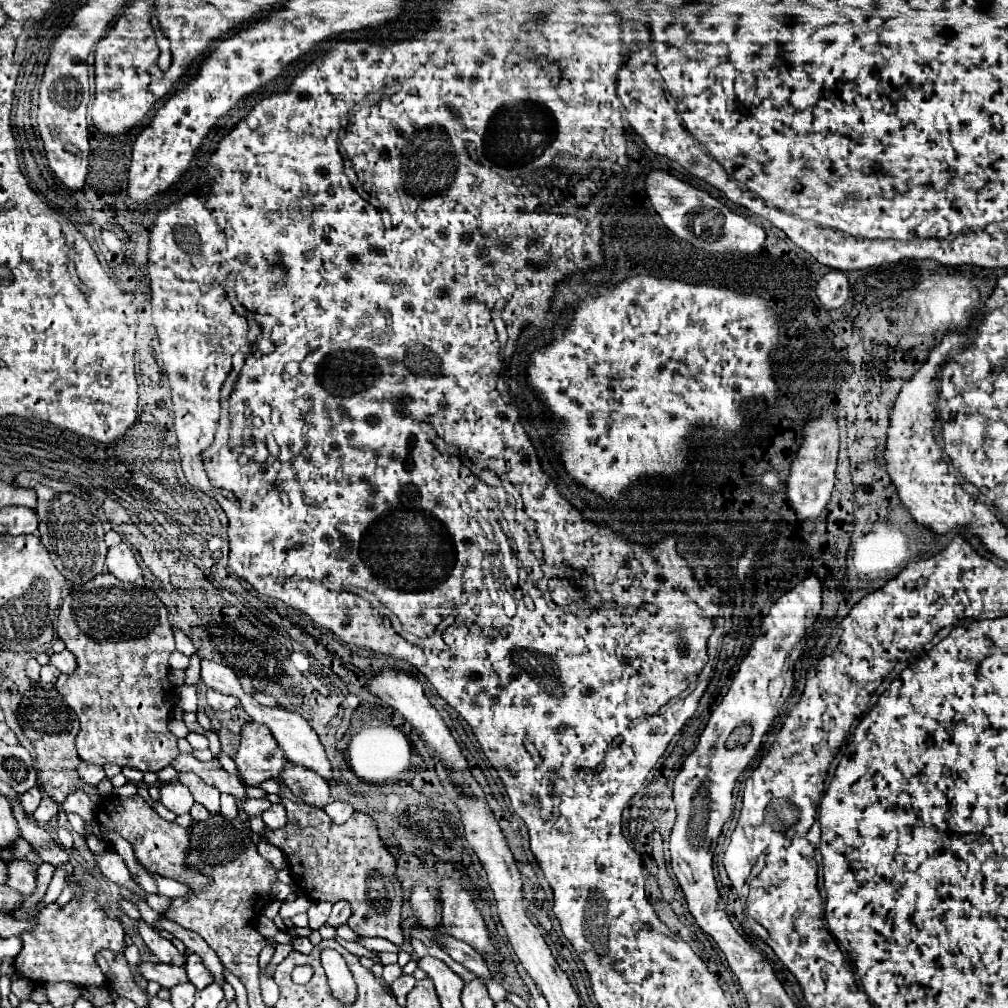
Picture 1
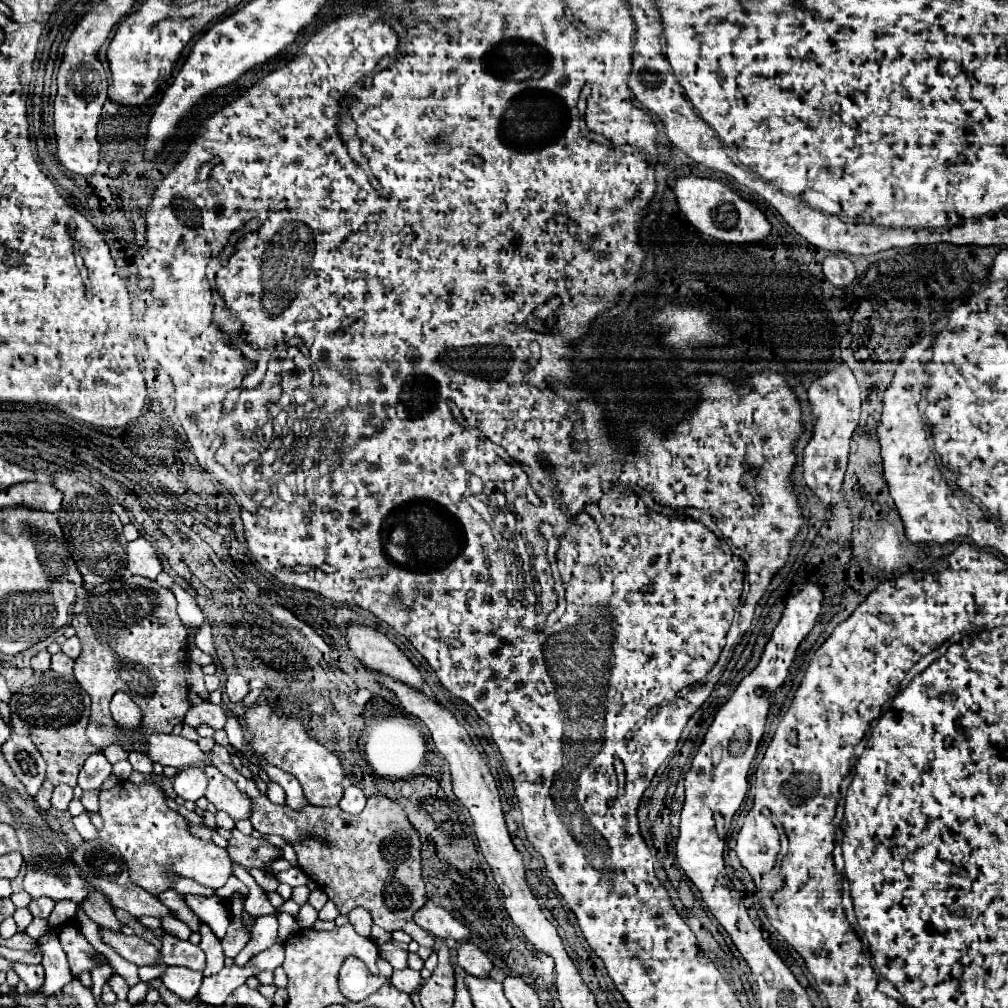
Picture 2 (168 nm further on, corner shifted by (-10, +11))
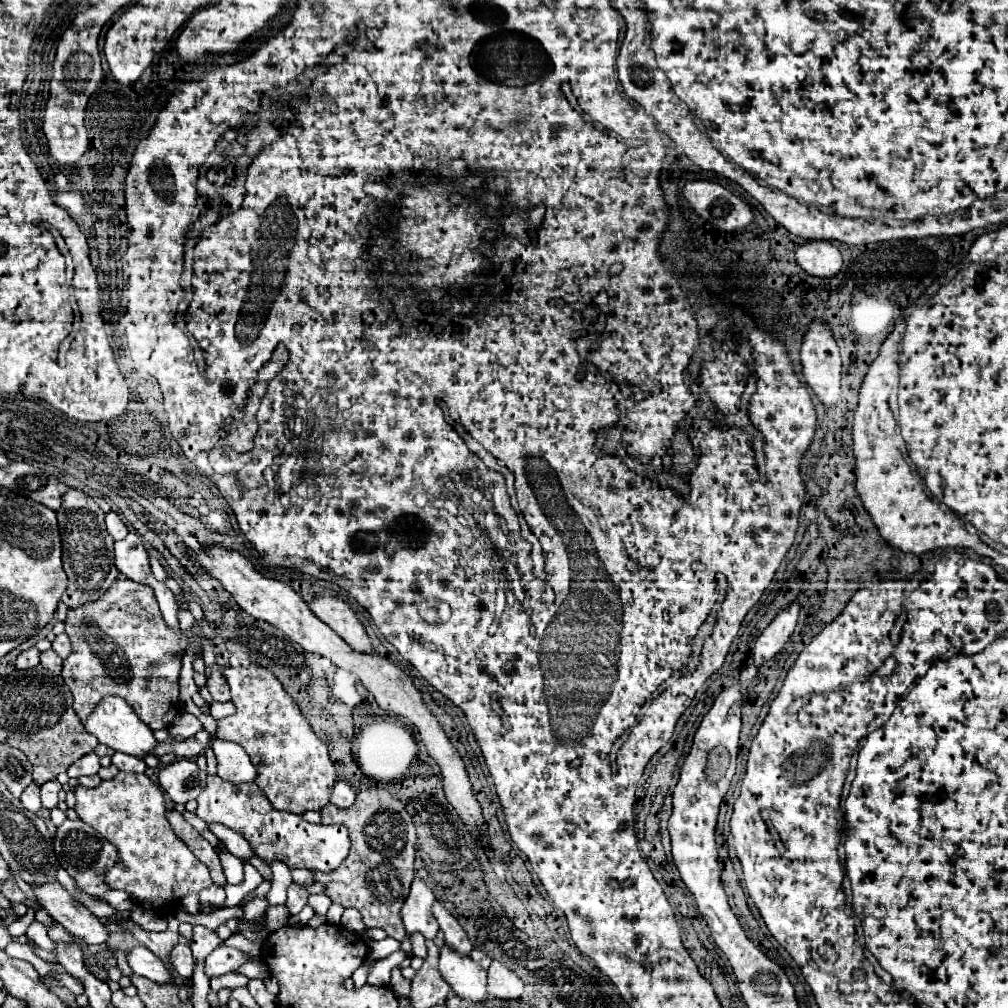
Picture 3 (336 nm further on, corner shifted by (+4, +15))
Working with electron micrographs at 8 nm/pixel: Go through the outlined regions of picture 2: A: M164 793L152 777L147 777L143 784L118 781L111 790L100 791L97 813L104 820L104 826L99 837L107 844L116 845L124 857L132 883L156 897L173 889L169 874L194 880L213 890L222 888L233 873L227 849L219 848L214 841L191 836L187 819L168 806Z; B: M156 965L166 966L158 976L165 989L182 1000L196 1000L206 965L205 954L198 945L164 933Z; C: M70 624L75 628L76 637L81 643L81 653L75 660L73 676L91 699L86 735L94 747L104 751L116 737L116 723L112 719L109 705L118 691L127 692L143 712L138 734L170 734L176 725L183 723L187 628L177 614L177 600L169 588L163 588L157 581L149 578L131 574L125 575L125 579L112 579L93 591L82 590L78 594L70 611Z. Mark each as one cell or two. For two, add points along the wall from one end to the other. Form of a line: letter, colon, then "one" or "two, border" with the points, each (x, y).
A: one
B: two, border (166, 966), (172, 964), (201, 971)
C: one

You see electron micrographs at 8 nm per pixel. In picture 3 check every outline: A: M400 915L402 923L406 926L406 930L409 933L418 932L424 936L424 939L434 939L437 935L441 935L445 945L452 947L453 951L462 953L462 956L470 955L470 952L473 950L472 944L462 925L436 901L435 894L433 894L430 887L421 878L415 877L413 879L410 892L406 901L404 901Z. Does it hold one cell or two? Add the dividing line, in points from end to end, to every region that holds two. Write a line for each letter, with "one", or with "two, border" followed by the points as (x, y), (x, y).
A: two, border (435, 900), (432, 912), (438, 924), (440, 934)

